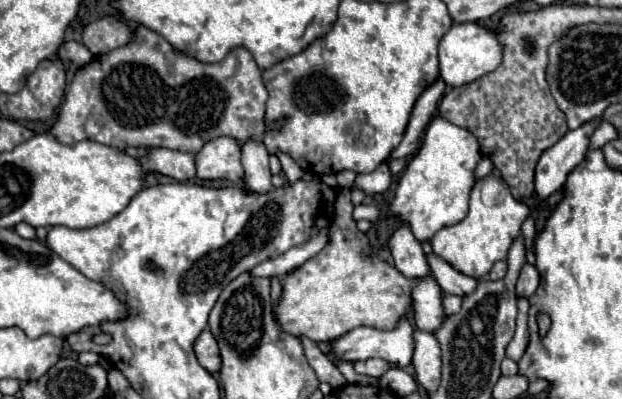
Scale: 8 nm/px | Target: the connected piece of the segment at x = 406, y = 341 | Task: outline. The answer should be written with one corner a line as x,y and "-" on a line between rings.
407,318
395,330
377,330
369,326
353,328
351,332
329,342
331,352
339,360
357,362
367,358
383,358
389,364
405,368
413,356
413,328

